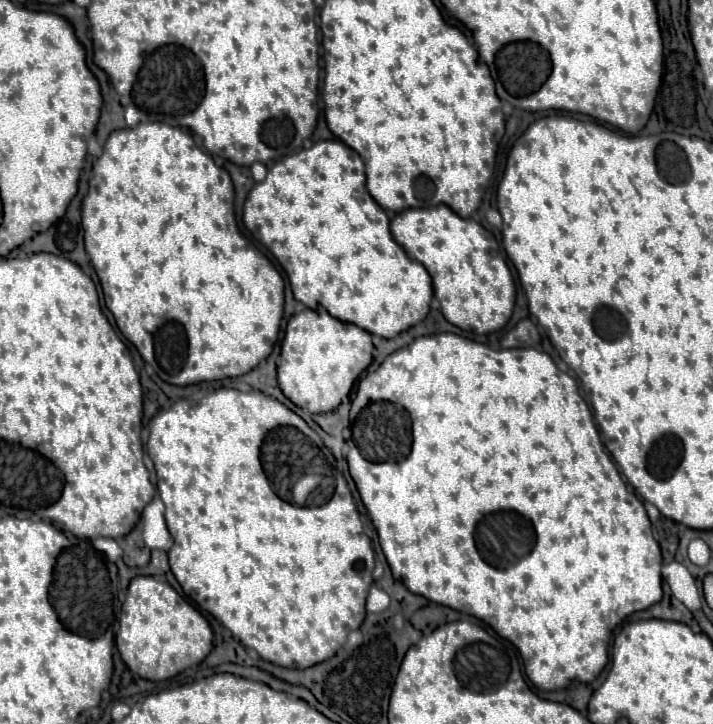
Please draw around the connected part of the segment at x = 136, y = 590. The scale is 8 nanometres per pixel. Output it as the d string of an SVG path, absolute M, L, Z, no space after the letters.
M137 576L131 580L115 644L121 660L133 674L145 680L167 680L185 668L199 664L211 652L211 640L213 632L205 616L167 582L151 576Z

